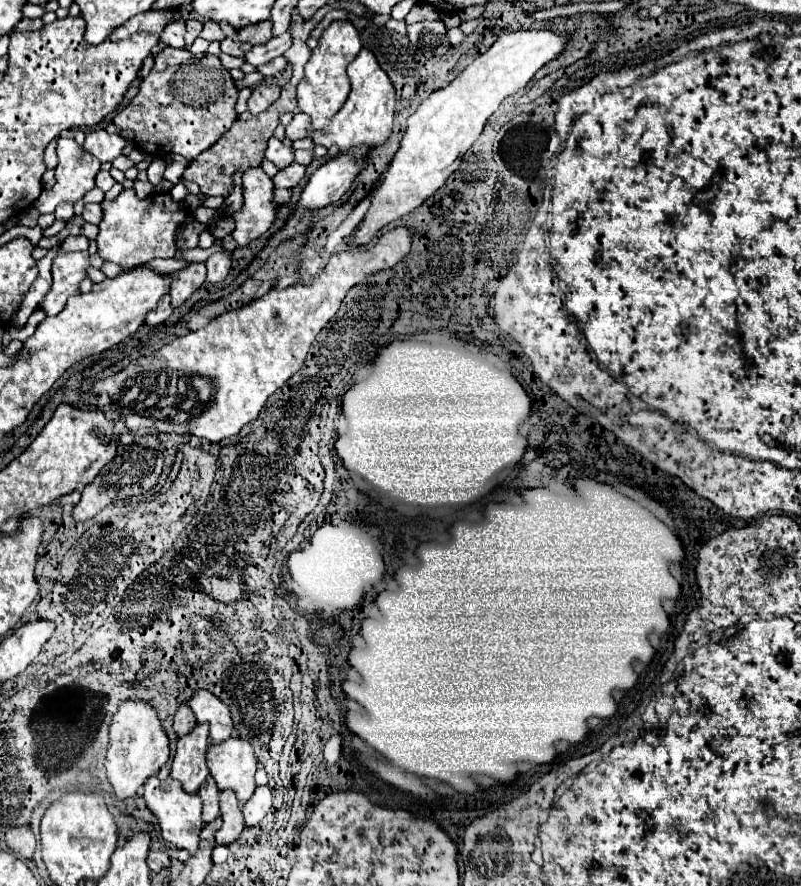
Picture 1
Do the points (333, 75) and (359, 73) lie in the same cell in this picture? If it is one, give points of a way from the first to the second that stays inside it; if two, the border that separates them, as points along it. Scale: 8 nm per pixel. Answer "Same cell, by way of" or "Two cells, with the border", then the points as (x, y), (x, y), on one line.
Two cells, with the border (324, 129), (329, 125), (330, 119), (342, 108), (350, 94), (351, 83), (347, 74), (347, 66), (358, 56), (358, 53), (363, 48)

